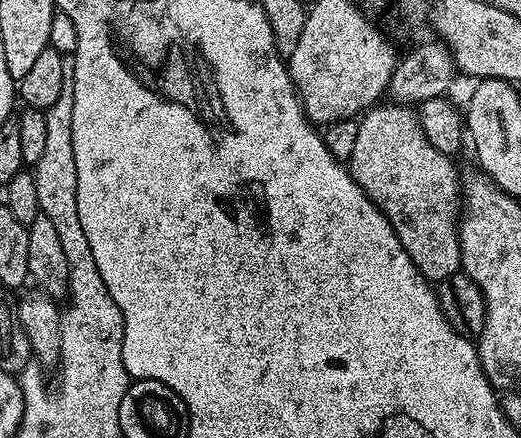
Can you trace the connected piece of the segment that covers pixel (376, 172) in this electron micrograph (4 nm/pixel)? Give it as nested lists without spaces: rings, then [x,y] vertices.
[[[383,104],[362,114],[349,172],[361,191],[389,219],[417,271],[425,280],[438,283],[461,269],[461,176],[451,162],[454,160],[425,139],[414,108]]]

